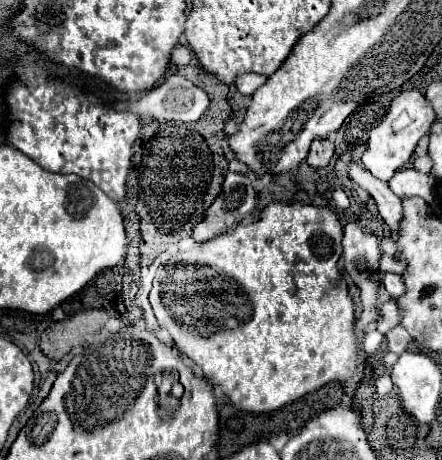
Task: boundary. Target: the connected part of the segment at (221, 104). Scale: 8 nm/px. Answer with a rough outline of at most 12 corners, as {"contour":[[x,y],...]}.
{"contour":[[193,52],[179,72],[211,104],[135,140],[147,262],[191,236],[227,172],[227,86]]}

